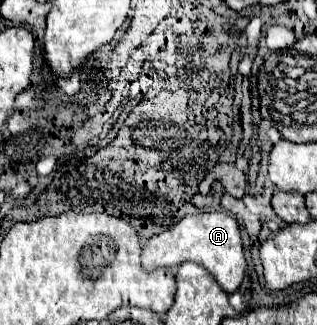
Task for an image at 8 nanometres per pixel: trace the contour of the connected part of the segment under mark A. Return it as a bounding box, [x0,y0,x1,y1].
[143,211,247,293]

